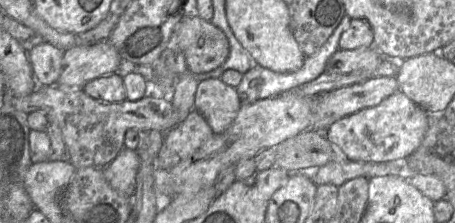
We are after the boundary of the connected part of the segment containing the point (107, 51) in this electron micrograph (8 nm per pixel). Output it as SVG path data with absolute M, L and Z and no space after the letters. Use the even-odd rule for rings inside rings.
M107 39L91 44L79 43L64 51L57 86L79 89L97 78L117 72L122 58Z

